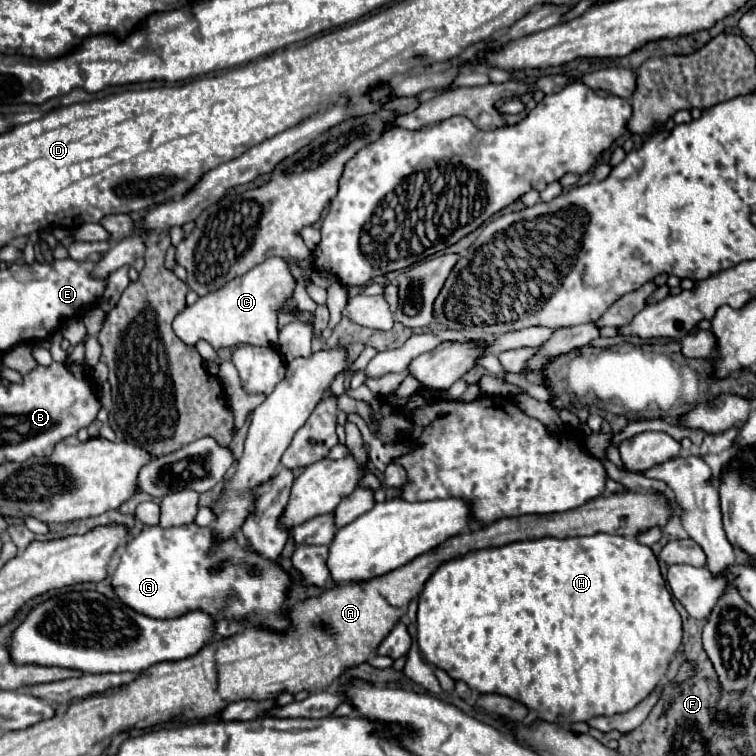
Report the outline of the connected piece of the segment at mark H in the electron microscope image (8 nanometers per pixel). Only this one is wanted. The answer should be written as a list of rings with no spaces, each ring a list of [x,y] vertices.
[[[596,533],[590,537],[568,537],[568,539],[530,539],[530,541],[514,541],[504,547],[490,547],[480,551],[470,551],[468,555],[450,559],[442,563],[420,593],[418,603],[418,617],[416,617],[416,641],[424,657],[444,669],[452,679],[464,681],[470,689],[480,693],[498,693],[512,699],[518,699],[530,709],[538,709],[542,719],[564,723],[564,721],[590,721],[600,715],[614,715],[624,713],[636,707],[636,703],[644,701],[654,687],[660,683],[668,669],[668,655],[674,655],[682,641],[682,619],[672,603],[672,595],[668,585],[660,573],[656,555],[650,547],[638,543],[632,537],[620,535],[606,535]]]

